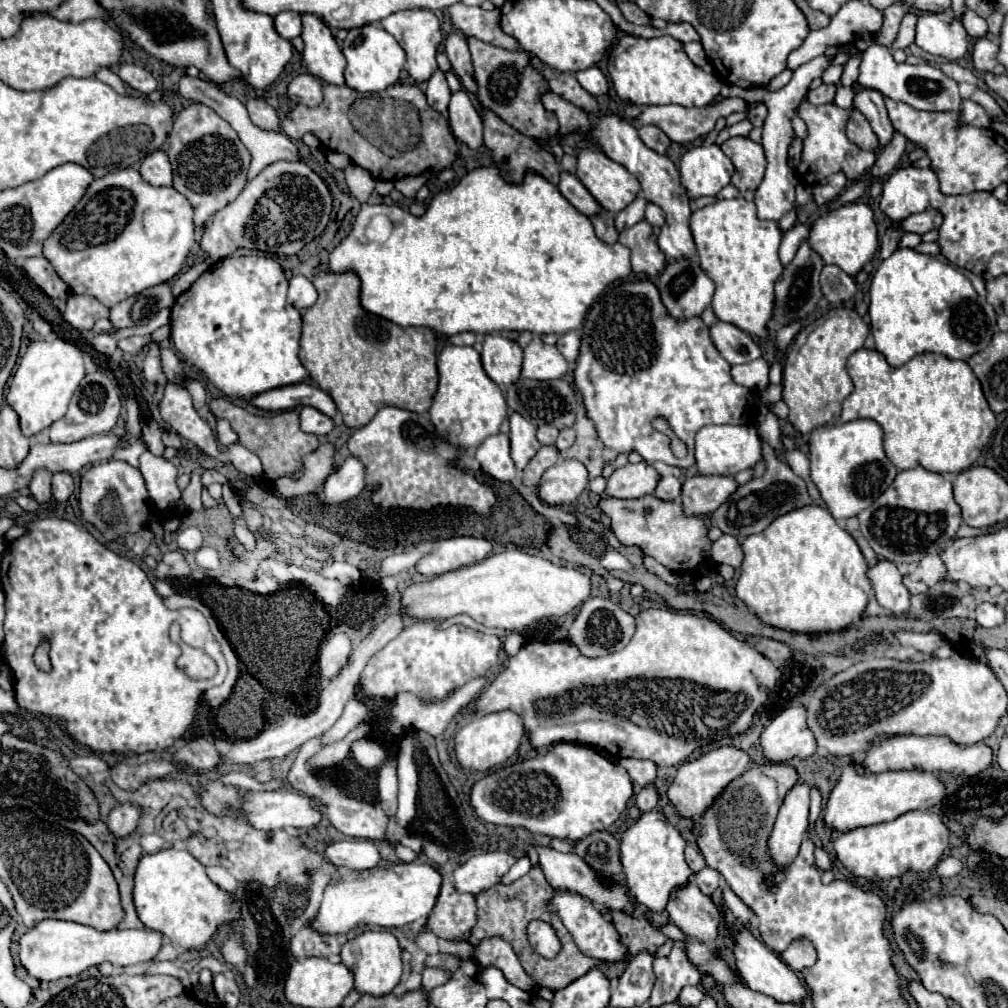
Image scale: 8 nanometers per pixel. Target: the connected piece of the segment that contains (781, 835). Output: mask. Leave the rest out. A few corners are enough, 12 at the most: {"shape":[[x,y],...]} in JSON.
{"shape":[[794,785],[780,807],[764,875],[776,891],[808,827],[808,785]]}

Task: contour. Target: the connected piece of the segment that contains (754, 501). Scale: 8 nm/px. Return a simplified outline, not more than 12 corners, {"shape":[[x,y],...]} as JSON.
{"shape":[[764,443],[766,473],[710,519],[734,537],[812,505],[806,481]]}

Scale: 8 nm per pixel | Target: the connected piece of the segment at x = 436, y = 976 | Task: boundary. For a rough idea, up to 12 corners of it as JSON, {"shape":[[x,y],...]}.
{"shape":[[436,967],[422,971],[422,987],[432,991],[448,981],[448,971],[436,971]]}

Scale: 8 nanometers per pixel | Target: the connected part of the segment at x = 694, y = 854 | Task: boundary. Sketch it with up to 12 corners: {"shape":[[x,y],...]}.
{"shape":[[696,845],[686,847],[686,863],[698,873],[706,863]]}

